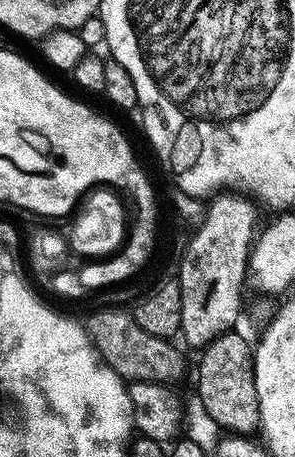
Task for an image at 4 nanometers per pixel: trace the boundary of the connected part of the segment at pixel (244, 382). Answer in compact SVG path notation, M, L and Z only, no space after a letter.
M238 329L226 331L201 350L196 393L223 432L249 436L259 430L260 405L254 380L254 347L240 332Z

